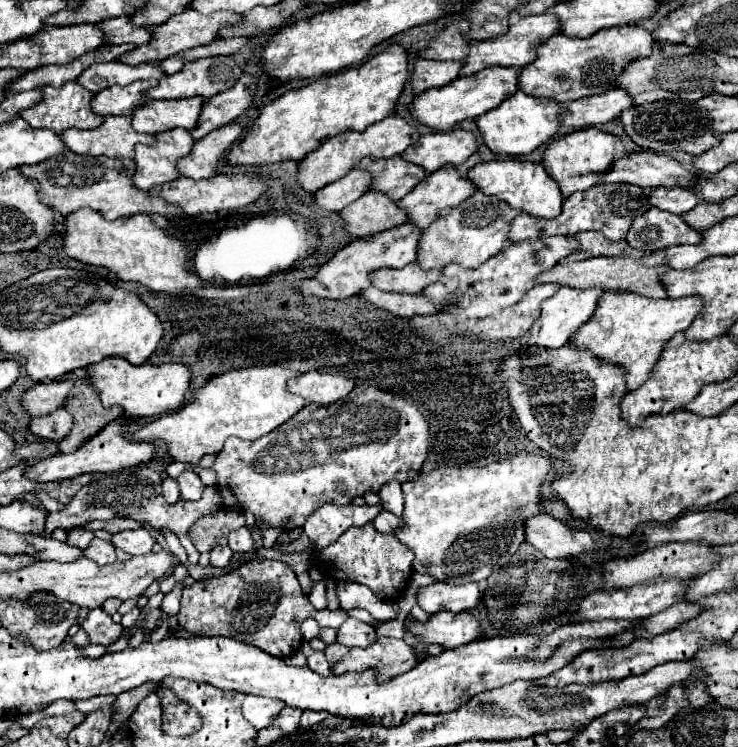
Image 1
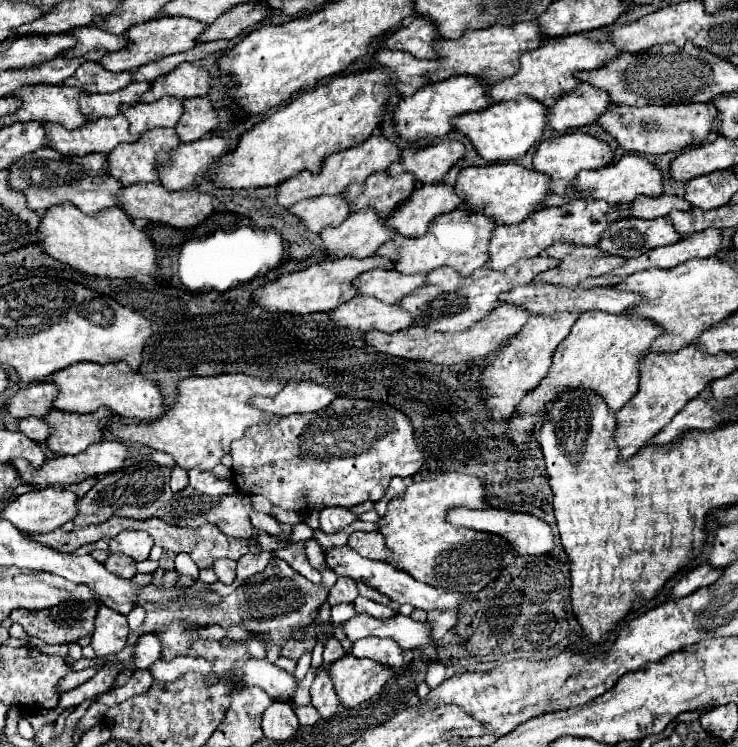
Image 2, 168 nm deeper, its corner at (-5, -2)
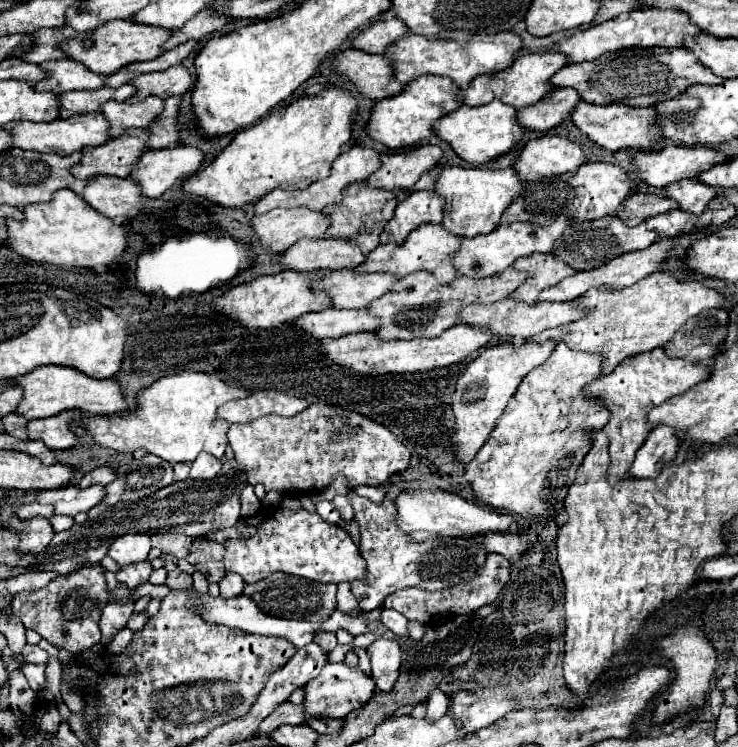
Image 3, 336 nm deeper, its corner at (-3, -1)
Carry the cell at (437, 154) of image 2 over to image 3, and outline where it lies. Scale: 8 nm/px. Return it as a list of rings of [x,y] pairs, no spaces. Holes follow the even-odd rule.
[[[422,145],[394,155],[380,155],[382,167],[366,179],[366,185],[388,191],[392,191],[392,187],[408,189],[422,173],[432,169],[440,157],[442,149],[438,145]]]

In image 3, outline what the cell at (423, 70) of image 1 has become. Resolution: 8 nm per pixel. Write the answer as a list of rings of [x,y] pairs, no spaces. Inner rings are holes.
[[[344,49],[334,57],[334,73],[352,81],[362,97],[372,101],[398,95],[404,85],[392,75],[392,67],[382,55],[364,53],[358,49]]]

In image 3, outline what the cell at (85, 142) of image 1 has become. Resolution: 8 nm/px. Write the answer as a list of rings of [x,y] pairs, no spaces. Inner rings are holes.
[[[100,111],[72,115],[68,119],[54,119],[50,123],[14,121],[4,125],[4,129],[12,135],[12,147],[40,151],[40,153],[58,153],[58,155],[70,155],[74,151],[82,151],[82,147],[98,147],[110,139],[108,121],[100,115]]]

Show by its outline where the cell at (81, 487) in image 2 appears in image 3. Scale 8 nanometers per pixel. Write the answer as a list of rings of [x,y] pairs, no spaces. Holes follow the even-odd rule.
[[[104,465],[104,467],[98,467],[98,469],[90,471],[88,475],[84,475],[84,479],[80,481],[80,487],[86,489],[86,487],[90,487],[90,485],[108,485],[108,483],[114,481],[114,471],[116,471],[116,469],[106,467],[106,465]]]

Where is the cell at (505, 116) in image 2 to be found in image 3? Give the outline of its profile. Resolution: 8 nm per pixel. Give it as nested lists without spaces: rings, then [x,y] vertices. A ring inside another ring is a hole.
[[[492,101],[482,107],[466,107],[460,105],[452,113],[444,115],[434,123],[434,135],[446,141],[458,157],[462,157],[470,165],[484,165],[504,153],[508,153],[516,143],[520,143],[524,129],[514,121],[516,109],[502,103],[502,101]]]

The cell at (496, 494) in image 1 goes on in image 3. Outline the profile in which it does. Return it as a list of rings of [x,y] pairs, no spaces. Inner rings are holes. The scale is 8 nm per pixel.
[[[392,485],[382,503],[368,501],[354,491],[348,493],[348,501],[352,503],[352,509],[356,513],[354,519],[360,527],[358,549],[366,559],[366,579],[358,579],[358,583],[352,583],[351,590],[364,613],[382,607],[384,599],[396,589],[420,587],[436,591],[442,587],[450,587],[458,581],[468,581],[486,559],[486,551],[466,539],[432,539],[426,543],[414,543],[408,533],[402,533],[396,525],[396,507],[392,503],[392,497],[398,495],[398,491],[400,489]]]

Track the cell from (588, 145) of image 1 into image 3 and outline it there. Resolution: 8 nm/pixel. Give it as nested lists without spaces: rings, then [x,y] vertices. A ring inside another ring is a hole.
[[[542,135],[524,145],[512,169],[522,181],[534,181],[574,173],[582,163],[586,163],[586,159],[576,143],[558,135]]]

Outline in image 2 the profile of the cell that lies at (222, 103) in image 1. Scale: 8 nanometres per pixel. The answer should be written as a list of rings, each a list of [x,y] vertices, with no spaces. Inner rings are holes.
[[[208,96],[184,100],[184,116],[176,124],[176,132],[182,142],[196,142],[218,126],[220,116]]]

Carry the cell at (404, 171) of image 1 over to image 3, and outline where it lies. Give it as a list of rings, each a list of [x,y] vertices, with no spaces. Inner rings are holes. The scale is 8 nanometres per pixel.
[[[354,183],[342,191],[342,197],[344,197],[342,203],[327,206],[322,210],[322,213],[330,215],[330,219],[332,219],[330,227],[326,229],[326,233],[322,237],[354,239],[354,243],[358,243],[358,247],[362,247],[364,253],[370,253],[372,249],[376,249],[380,245],[380,233],[382,233],[384,225],[392,219],[396,205],[404,199],[404,191],[402,189],[394,189],[394,191],[370,189],[370,187],[366,187],[366,183]]]

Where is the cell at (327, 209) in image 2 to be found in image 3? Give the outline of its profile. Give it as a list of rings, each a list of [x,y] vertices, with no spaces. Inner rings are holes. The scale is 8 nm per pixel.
[[[274,209],[256,215],[250,221],[254,235],[268,253],[282,253],[298,239],[318,239],[330,225],[330,217],[320,211],[300,209]]]

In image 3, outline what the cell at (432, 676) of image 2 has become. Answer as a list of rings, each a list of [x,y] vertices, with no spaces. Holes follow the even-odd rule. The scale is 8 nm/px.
[[[436,688],[426,700],[427,712],[426,717],[431,720],[440,719],[447,711],[448,697]]]

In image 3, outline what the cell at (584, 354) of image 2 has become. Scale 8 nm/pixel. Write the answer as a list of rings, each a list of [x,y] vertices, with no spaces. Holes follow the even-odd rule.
[[[558,343],[552,355],[522,379],[518,391],[514,393],[514,399],[510,399],[506,411],[502,413],[502,419],[498,419],[494,431],[490,433],[490,439],[486,439],[482,449],[464,469],[464,479],[468,481],[474,497],[480,503],[494,509],[504,509],[510,515],[520,515],[526,521],[540,517],[550,519],[564,511],[568,485],[574,481],[582,459],[592,447],[590,433],[602,429],[608,421],[608,409],[604,407],[604,403],[598,399],[588,399],[582,393],[586,385],[598,379],[600,369],[602,359],[598,355],[572,351],[564,343]]]

